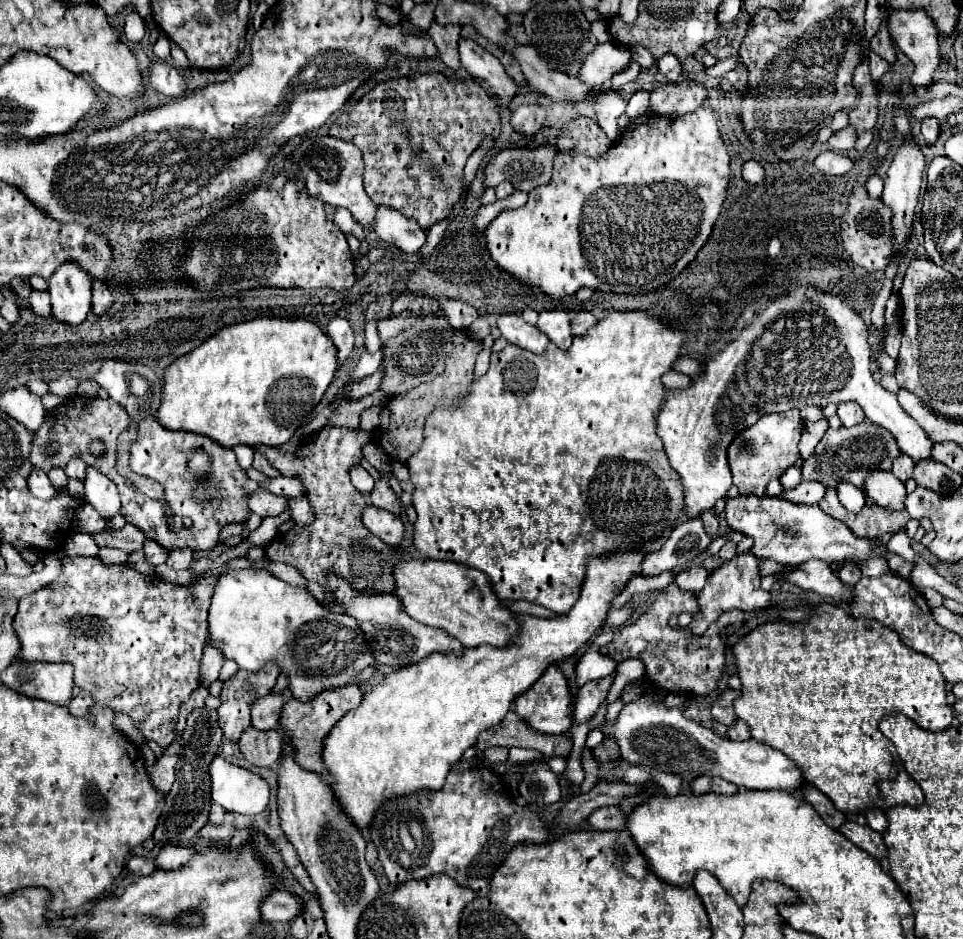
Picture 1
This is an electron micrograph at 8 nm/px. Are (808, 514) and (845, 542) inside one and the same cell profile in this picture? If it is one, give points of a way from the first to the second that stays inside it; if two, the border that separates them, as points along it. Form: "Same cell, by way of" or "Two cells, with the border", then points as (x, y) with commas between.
Same cell, by way of (825, 537)

